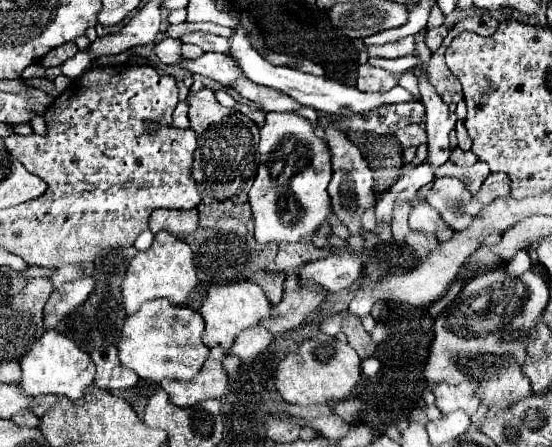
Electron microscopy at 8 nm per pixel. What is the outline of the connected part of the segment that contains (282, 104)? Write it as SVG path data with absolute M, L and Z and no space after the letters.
M248 79L234 81L234 91L240 93L244 99L250 99L250 101L258 103L264 111L294 111L294 109L300 107L294 99L282 95L280 91L266 89L266 87L256 85Z

